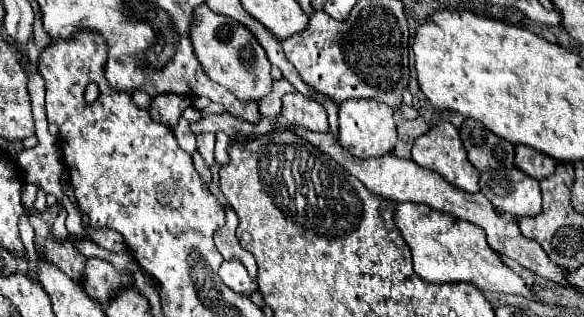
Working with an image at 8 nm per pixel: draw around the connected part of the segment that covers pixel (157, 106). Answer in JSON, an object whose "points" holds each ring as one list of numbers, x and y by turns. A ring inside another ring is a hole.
{"points":[[166,93,166,95,154,97,154,101,148,107,148,113,150,113,152,121,162,123,162,125,166,125,170,129,176,129,178,119,182,117,182,111,188,109,190,105,192,105,190,97]]}

